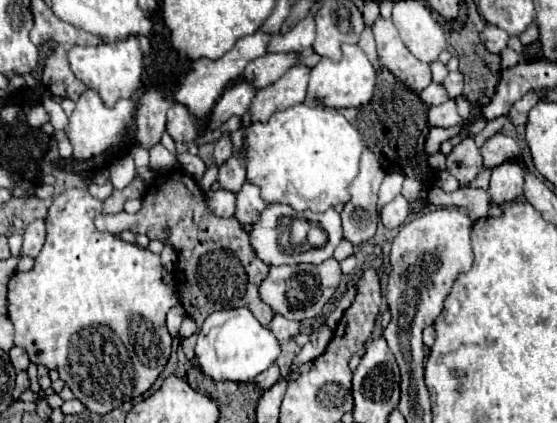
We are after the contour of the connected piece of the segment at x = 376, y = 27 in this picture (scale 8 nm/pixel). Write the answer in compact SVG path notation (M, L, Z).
M378 16L372 24L372 32L378 46L378 56L382 64L410 90L422 92L432 80L430 80L430 66L416 60L404 42L400 40L400 34L392 22L392 18Z

